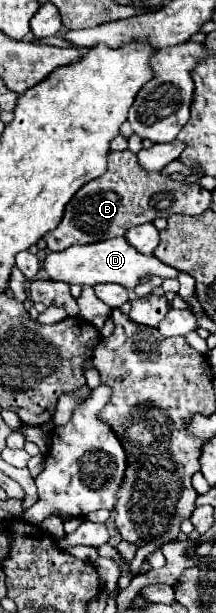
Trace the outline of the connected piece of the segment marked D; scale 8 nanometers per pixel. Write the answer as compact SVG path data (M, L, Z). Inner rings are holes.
M113 238L113 240L101 240L95 244L85 246L73 246L63 252L49 252L43 262L43 270L51 280L61 280L67 284L87 284L95 286L99 282L115 282L125 286L129 292L129 300L137 299L134 292L137 280L141 276L161 276L161 278L177 278L179 270L169 268L155 256L143 256L139 254L125 238Z

